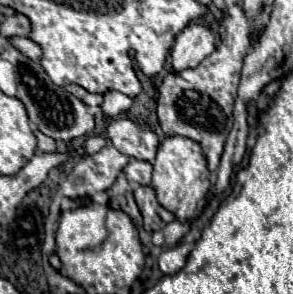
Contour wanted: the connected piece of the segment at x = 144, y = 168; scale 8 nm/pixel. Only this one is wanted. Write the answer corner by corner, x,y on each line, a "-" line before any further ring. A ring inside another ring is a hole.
131,159
123,169
127,181
137,183
137,185
151,185
151,171
153,171
151,163
137,161
137,159

